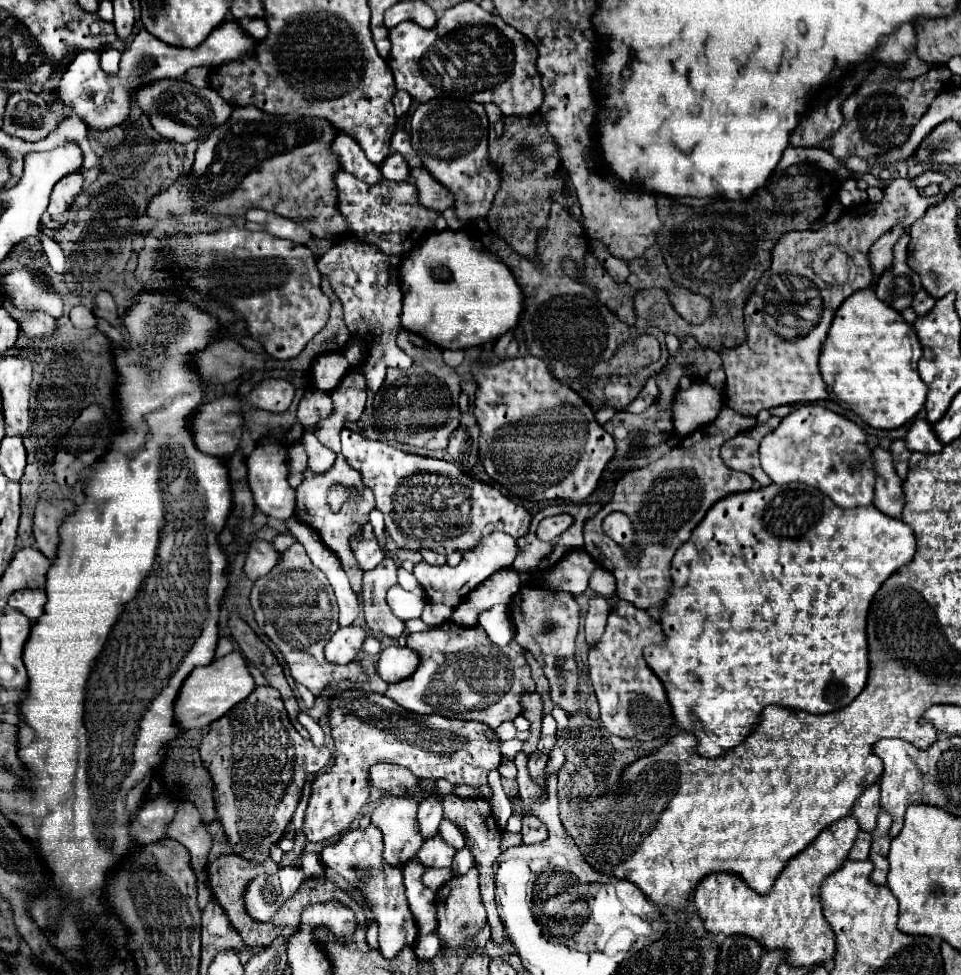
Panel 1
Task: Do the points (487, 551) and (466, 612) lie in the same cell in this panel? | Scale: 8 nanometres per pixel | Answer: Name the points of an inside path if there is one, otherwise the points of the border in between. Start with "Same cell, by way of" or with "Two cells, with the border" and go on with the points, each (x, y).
Two cells, with the border (453, 608), (460, 605), (462, 600), (466, 600), (468, 594), (477, 589), (479, 585), (482, 585), (493, 573), (513, 566)

